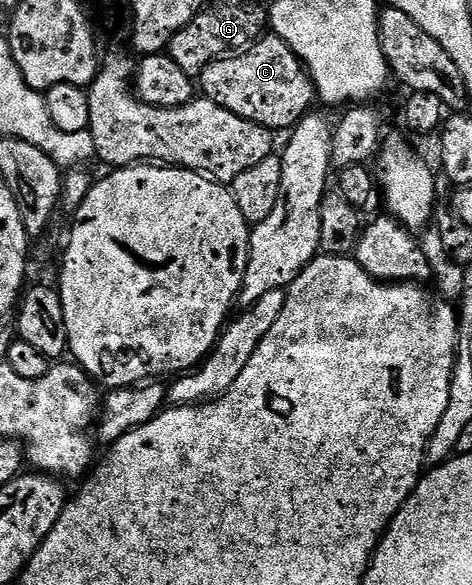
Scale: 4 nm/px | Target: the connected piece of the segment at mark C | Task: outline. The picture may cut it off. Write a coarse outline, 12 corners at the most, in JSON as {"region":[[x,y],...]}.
{"region":[[264,35],[209,63],[208,101],[272,131],[312,112],[315,84],[289,43]]}

